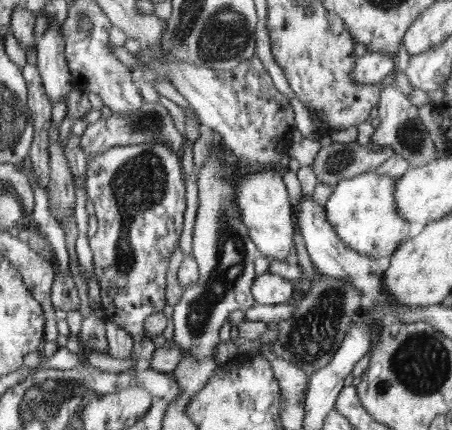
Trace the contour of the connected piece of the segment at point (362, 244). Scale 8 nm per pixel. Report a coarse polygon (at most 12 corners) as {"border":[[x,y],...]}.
{"border":[[371,170],[337,183],[325,203],[339,240],[391,257],[408,238],[396,181]]}

